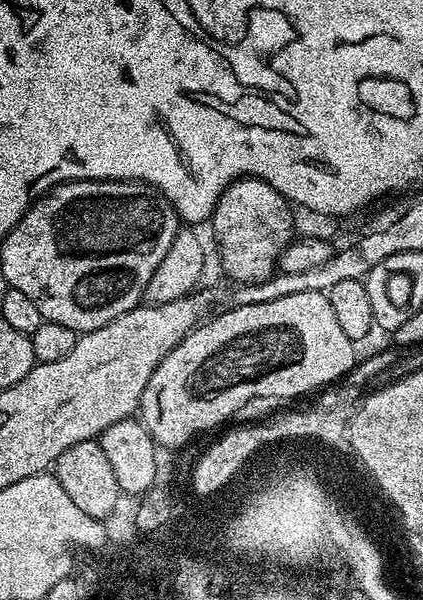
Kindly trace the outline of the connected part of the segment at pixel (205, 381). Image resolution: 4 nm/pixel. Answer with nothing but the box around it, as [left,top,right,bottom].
[139,292,358,448]

